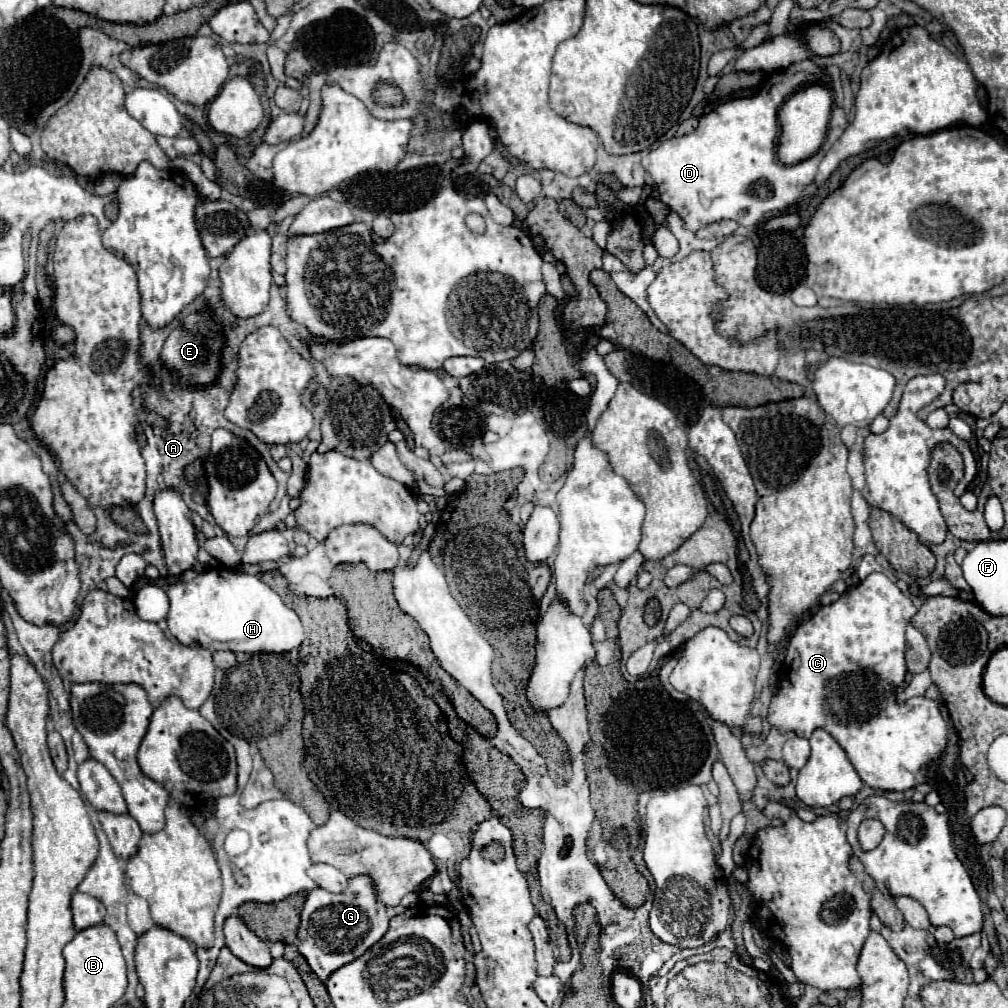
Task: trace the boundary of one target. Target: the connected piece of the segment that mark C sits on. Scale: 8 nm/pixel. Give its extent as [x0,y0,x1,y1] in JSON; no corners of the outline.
[768,573,946,791]

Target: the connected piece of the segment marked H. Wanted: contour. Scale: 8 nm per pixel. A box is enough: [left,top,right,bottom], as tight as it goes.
[168,567,304,653]

